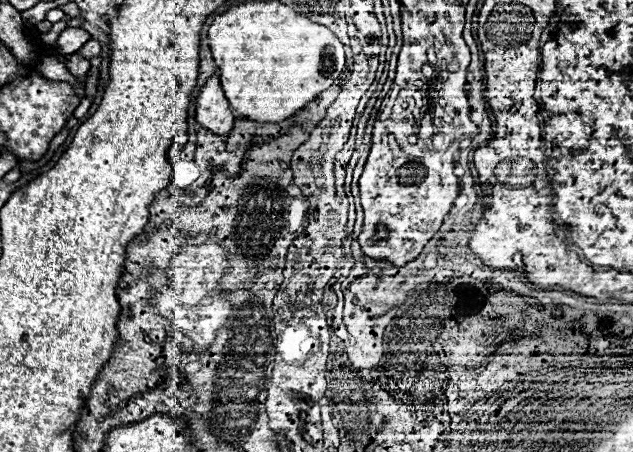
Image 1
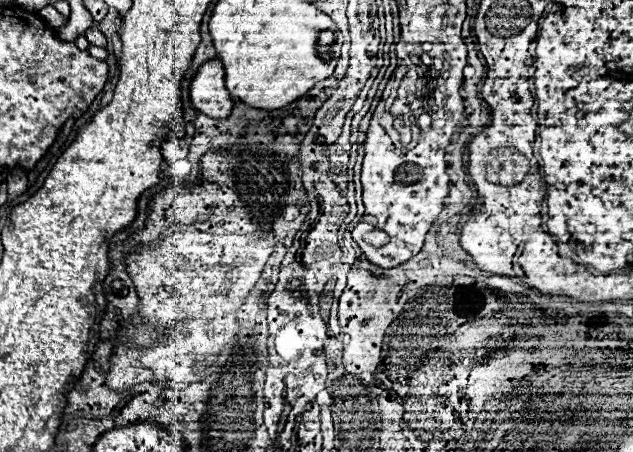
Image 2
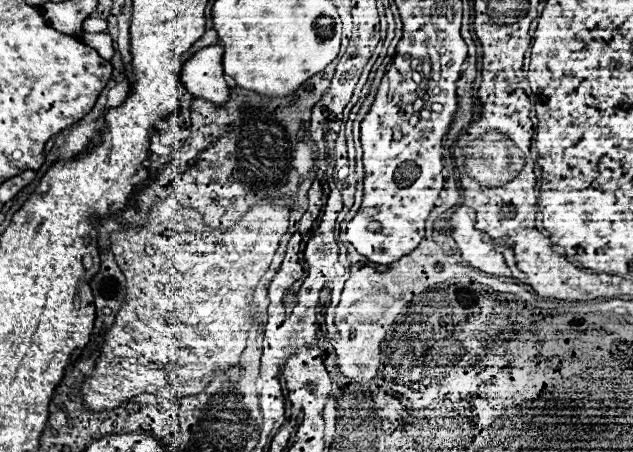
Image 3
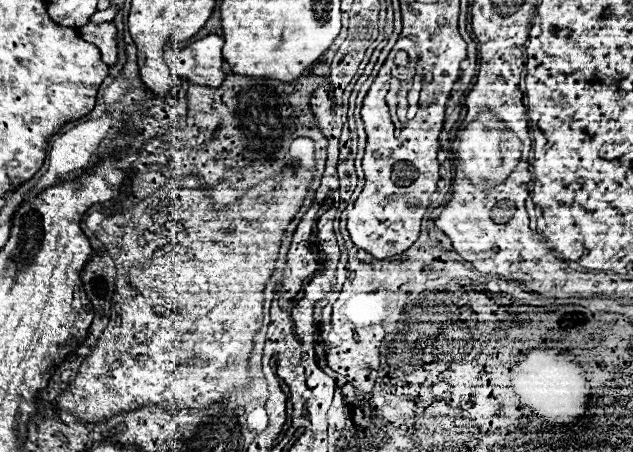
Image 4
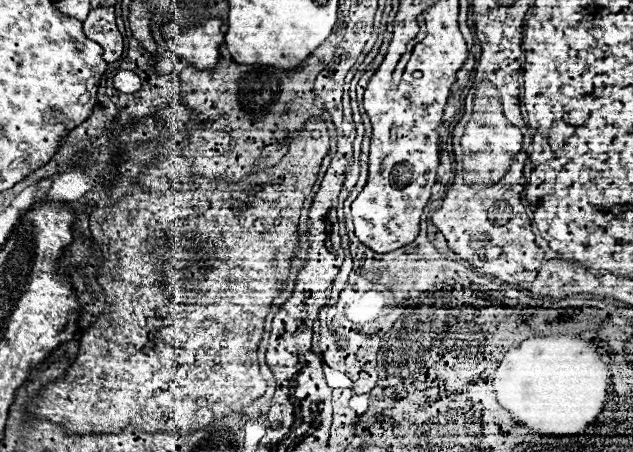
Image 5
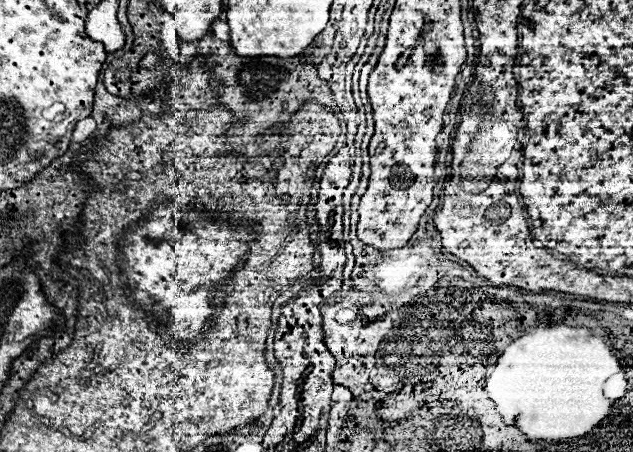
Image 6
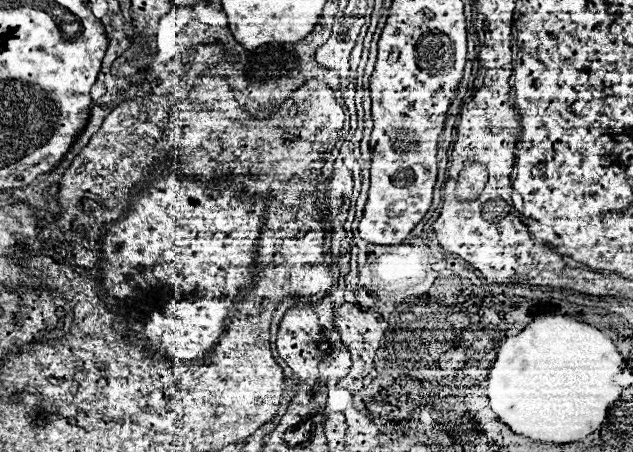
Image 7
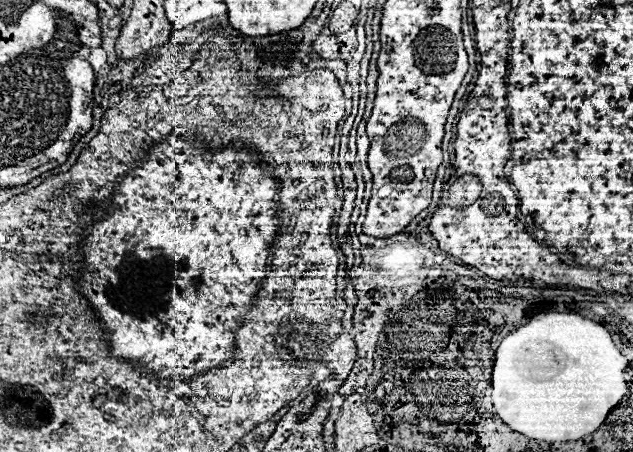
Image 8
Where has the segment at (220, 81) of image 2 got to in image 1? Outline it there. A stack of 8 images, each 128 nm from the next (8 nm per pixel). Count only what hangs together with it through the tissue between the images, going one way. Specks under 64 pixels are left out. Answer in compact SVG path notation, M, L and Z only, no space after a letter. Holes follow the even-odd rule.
M218 74L206 80L196 98L196 122L222 136L228 136L234 126L234 114L222 92Z

